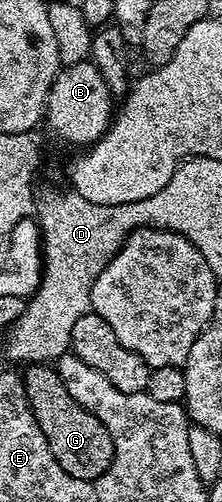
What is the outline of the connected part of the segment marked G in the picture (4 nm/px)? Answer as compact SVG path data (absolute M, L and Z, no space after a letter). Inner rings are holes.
M36 363L25 368L24 380L28 405L48 441L52 456L70 477L76 480L93 480L109 469L114 457L114 443L105 425L78 405L61 383L61 378L53 366Z

